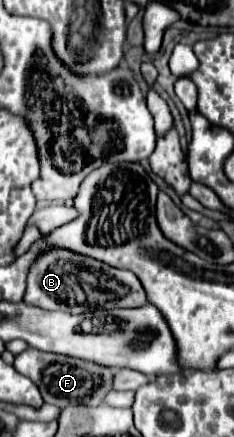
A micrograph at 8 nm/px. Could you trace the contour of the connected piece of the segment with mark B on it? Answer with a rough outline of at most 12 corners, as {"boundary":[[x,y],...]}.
{"boundary":[[67,248],[39,254],[25,302],[85,312],[147,304],[139,278]]}

